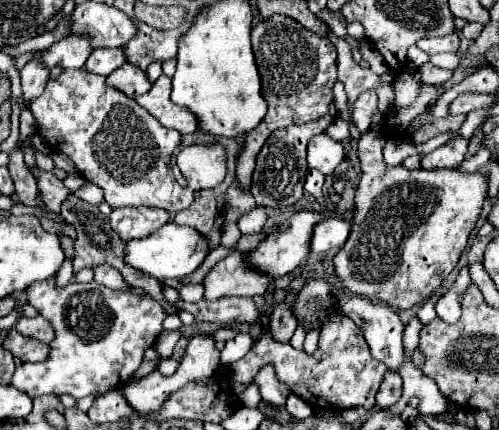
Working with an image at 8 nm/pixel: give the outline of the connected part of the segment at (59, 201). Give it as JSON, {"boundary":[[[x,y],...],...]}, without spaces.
{"boundary":[[[36,170],[34,172],[36,180],[38,180],[38,186],[40,186],[40,194],[42,194],[42,200],[46,204],[46,208],[50,212],[60,212],[62,204],[68,200],[70,196],[70,190],[64,188],[62,180],[58,180],[54,174],[50,172],[44,172],[44,170]]]}

